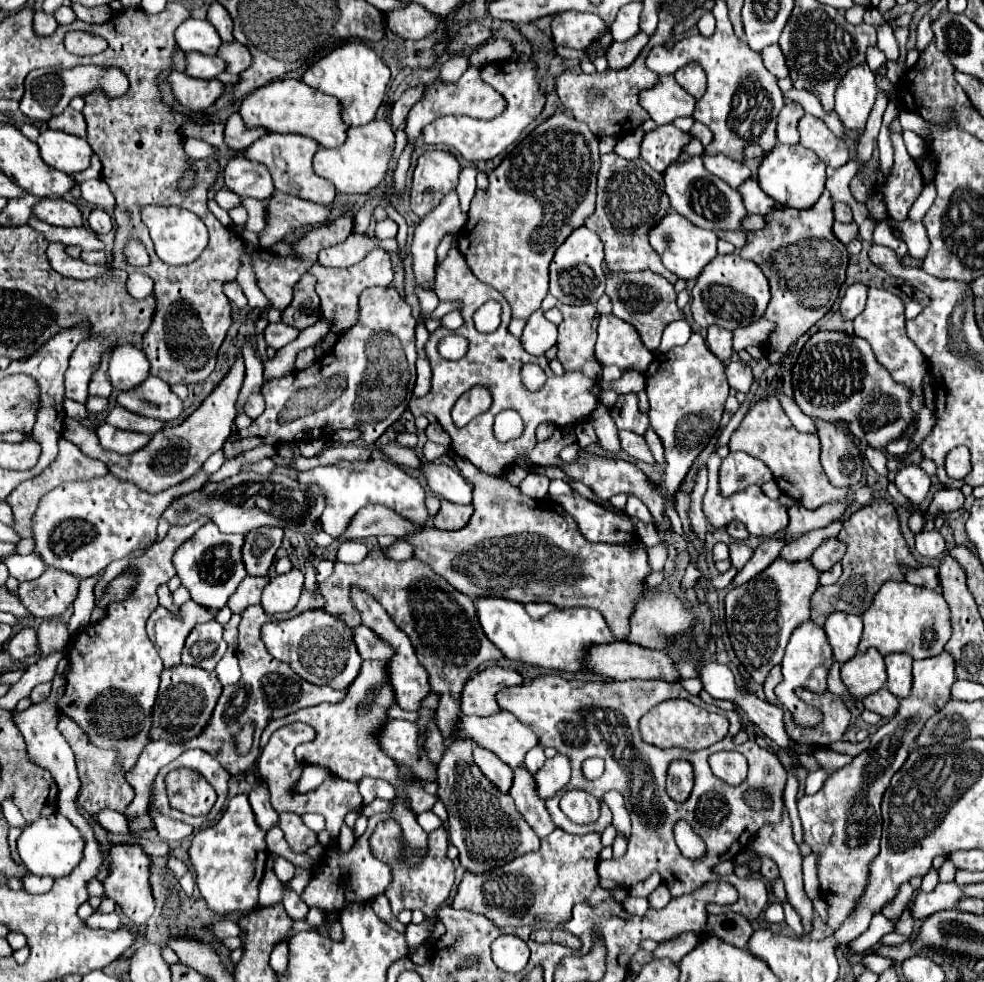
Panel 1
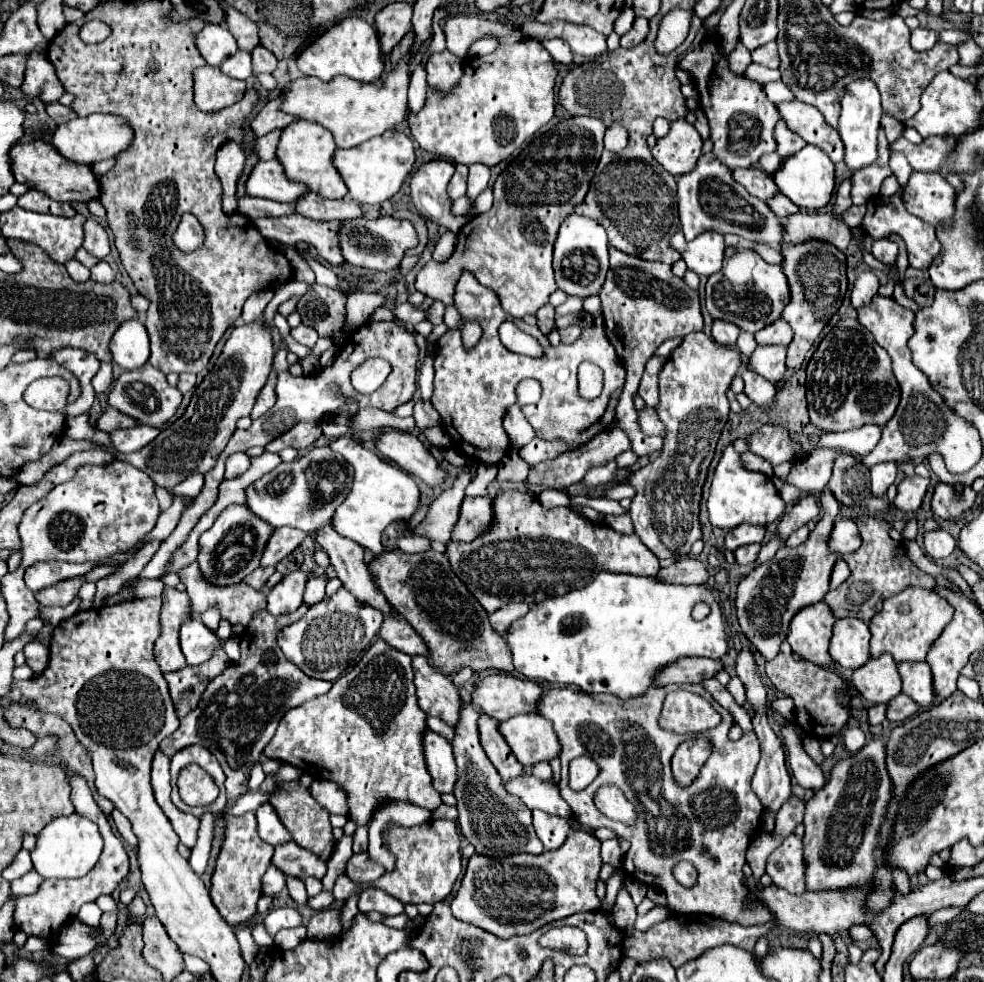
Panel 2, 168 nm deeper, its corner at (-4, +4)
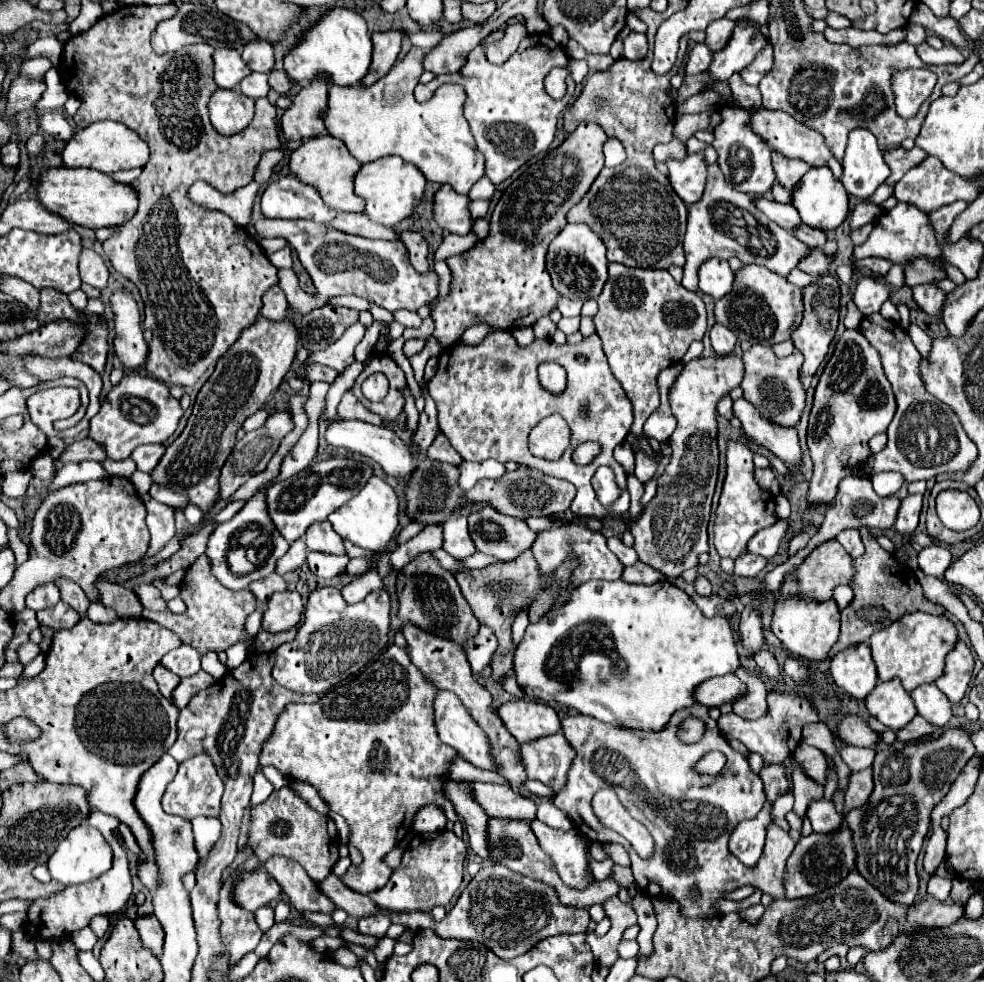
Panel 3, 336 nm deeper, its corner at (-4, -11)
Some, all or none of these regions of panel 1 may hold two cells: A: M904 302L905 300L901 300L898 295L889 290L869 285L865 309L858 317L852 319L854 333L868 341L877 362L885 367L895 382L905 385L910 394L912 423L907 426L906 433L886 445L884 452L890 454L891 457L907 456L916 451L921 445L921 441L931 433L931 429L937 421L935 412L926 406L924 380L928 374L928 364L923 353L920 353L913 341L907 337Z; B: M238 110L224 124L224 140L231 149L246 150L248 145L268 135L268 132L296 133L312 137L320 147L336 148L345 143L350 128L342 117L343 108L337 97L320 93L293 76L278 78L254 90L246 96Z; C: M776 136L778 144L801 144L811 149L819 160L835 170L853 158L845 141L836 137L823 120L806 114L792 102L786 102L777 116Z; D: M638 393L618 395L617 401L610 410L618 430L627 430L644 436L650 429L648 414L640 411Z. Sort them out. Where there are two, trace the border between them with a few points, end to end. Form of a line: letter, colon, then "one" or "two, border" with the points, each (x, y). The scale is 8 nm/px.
A: two, border (925, 406), (918, 411), (916, 416), (917, 424), (912, 436), (909, 453)
B: two, border (238, 112), (248, 127), (259, 125), (268, 131)
C: two, border (806, 114), (796, 124), (800, 143)
D: one

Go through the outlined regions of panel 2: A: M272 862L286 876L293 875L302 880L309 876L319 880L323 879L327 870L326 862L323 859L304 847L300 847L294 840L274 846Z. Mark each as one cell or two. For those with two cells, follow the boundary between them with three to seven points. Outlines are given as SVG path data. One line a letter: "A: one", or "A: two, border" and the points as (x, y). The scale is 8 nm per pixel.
A: one

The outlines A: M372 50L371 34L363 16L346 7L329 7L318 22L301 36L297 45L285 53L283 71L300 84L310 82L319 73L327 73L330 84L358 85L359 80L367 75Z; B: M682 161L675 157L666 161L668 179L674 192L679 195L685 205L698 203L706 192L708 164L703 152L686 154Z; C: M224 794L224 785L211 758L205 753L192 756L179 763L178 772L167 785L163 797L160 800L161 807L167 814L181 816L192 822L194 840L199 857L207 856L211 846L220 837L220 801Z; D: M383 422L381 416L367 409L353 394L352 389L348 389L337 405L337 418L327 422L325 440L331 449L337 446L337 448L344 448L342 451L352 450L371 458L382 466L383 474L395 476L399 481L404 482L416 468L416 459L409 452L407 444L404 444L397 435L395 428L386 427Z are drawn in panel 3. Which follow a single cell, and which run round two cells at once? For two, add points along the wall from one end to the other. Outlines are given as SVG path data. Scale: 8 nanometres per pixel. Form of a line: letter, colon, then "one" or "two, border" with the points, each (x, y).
A: one
B: one
C: two, border (217, 818), (209, 815), (196, 815), (190, 820)
D: two, border (337, 418), (361, 419), (369, 423), (382, 425)

